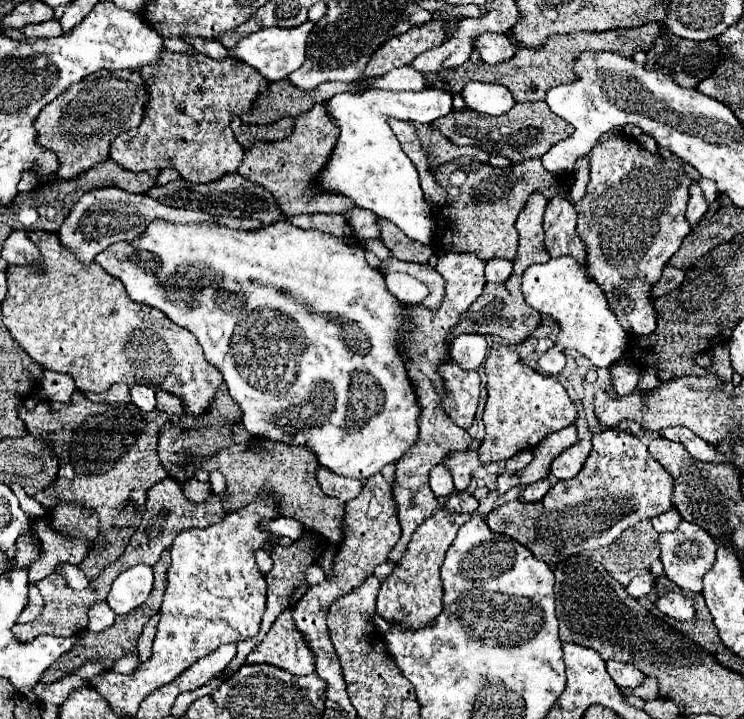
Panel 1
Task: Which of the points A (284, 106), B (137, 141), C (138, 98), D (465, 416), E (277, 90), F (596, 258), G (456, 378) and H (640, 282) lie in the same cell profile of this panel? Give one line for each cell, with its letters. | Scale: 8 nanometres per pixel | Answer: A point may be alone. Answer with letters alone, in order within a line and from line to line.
A E
B
C
D G
F H

